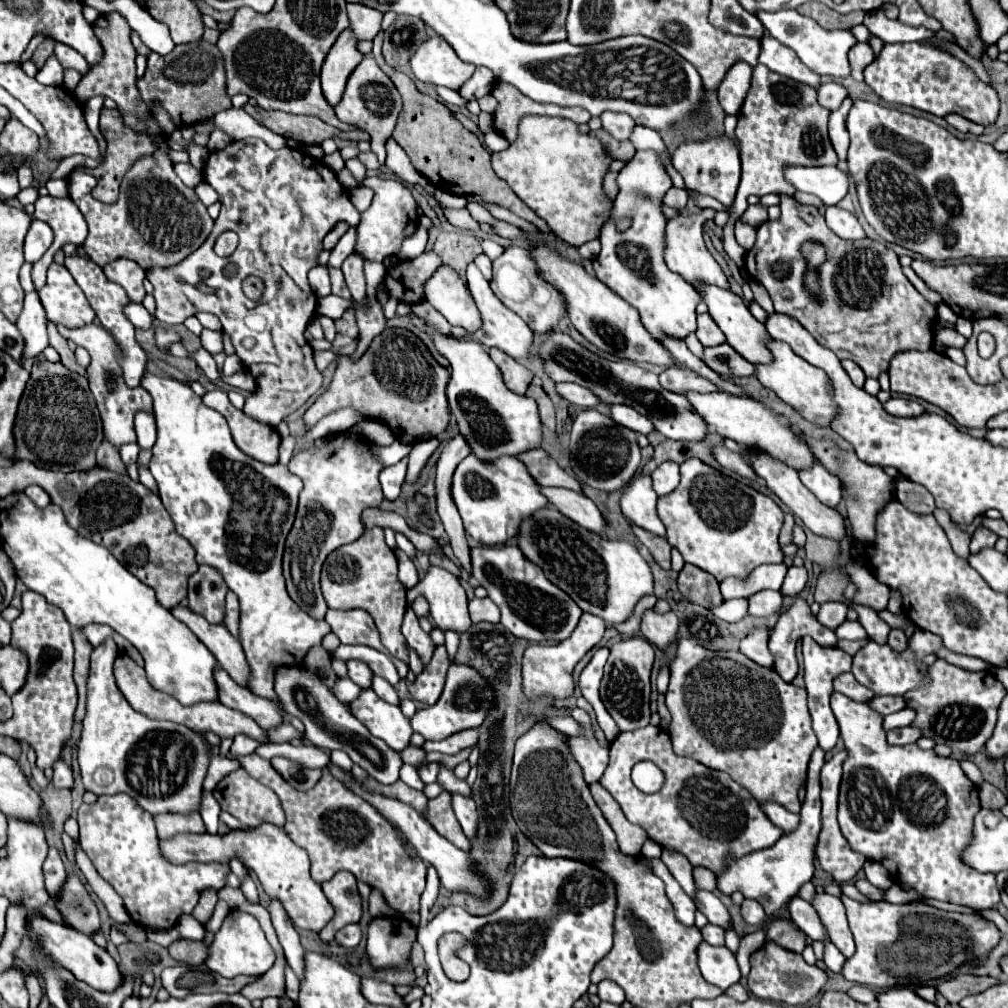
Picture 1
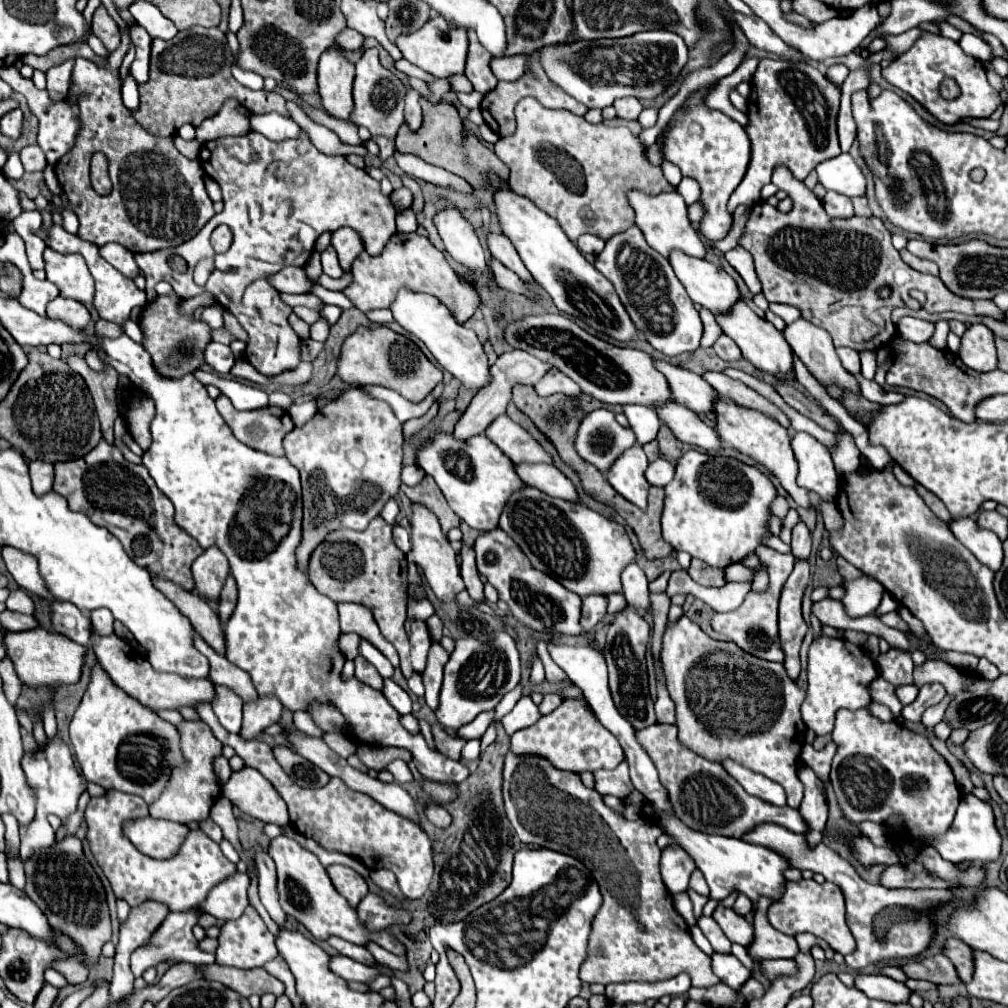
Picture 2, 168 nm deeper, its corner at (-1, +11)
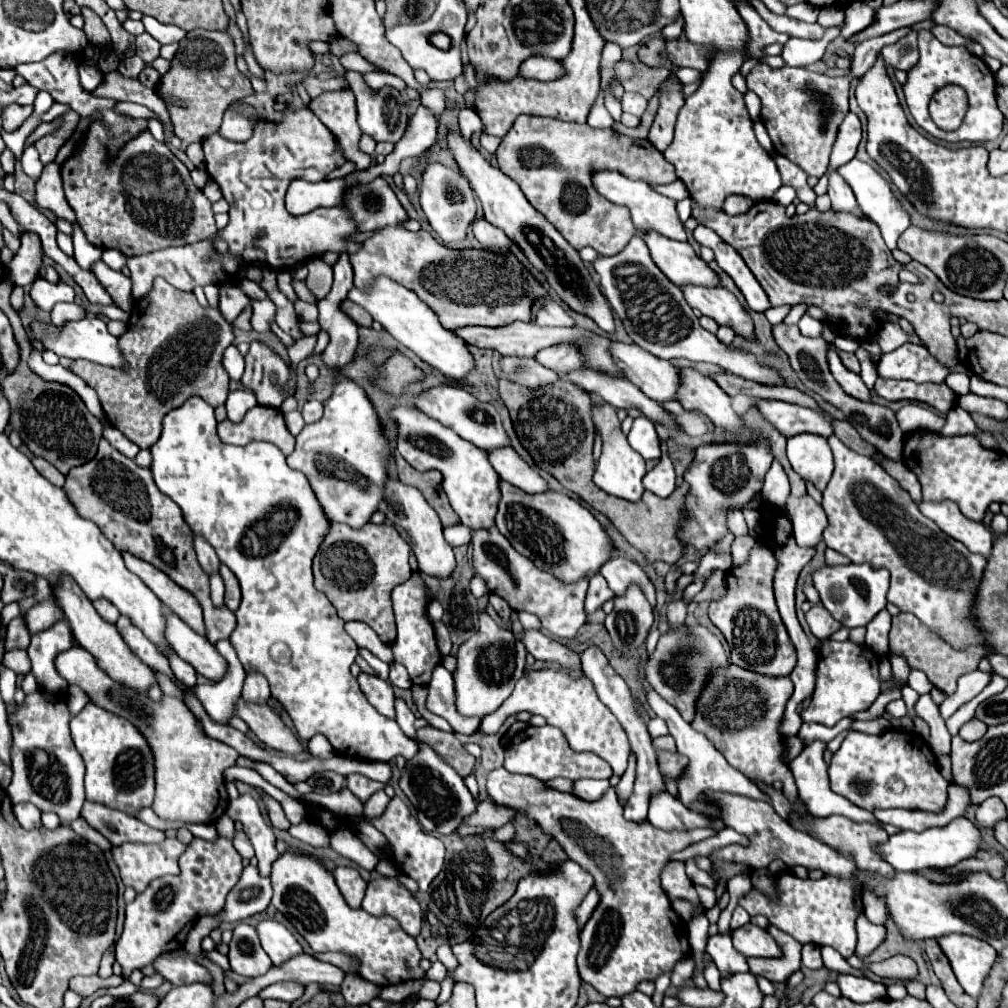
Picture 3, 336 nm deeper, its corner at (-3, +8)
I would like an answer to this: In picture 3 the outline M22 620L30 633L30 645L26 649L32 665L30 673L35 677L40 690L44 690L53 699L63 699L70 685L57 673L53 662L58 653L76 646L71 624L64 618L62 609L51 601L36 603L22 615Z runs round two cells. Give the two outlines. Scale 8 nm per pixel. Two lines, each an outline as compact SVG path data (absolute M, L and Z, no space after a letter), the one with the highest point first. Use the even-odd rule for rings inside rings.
M51 601L38 602L22 615L30 636L36 635L40 631L46 631L53 625L53 622L59 621L61 618L64 618L62 609Z
M66 618L53 622L46 631L30 636L30 645L26 649L32 665L30 673L35 677L40 690L53 699L63 699L70 686L53 666L55 656L74 646L75 636Z

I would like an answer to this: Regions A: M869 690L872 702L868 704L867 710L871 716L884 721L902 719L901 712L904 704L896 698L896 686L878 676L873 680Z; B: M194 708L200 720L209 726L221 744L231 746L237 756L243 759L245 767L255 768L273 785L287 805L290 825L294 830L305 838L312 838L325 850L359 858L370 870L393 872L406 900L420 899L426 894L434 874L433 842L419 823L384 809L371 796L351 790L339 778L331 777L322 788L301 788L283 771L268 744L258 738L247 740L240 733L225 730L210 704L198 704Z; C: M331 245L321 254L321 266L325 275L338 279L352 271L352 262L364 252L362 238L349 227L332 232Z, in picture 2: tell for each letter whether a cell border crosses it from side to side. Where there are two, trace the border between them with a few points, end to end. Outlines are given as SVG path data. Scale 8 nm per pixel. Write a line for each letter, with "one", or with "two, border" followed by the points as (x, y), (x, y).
A: two, border (872, 702), (882, 703), (890, 711), (893, 718)
B: one
C: two, border (330, 246), (334, 250), (338, 264), (344, 272)

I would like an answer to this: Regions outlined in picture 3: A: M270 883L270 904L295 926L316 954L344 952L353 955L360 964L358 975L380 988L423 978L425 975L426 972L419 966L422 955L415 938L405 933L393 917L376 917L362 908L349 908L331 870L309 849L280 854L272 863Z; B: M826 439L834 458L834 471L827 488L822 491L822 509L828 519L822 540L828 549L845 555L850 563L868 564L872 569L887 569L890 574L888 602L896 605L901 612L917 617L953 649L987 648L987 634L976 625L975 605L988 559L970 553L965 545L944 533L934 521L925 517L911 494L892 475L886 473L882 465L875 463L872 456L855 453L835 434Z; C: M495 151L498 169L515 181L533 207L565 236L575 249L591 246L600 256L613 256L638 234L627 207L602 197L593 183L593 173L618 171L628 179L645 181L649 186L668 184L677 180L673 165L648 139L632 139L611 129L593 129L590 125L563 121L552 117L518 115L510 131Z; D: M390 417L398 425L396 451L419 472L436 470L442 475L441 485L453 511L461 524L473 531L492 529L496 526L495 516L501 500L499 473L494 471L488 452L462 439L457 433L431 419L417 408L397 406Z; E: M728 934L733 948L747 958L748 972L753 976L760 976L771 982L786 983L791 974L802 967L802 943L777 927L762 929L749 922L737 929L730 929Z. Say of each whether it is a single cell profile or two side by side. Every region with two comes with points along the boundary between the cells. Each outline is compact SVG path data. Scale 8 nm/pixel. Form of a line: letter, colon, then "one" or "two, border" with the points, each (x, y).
A: one
B: one
C: one
D: one
E: two, border (766, 929), (779, 948), (780, 954), (778, 956), (747, 958)

